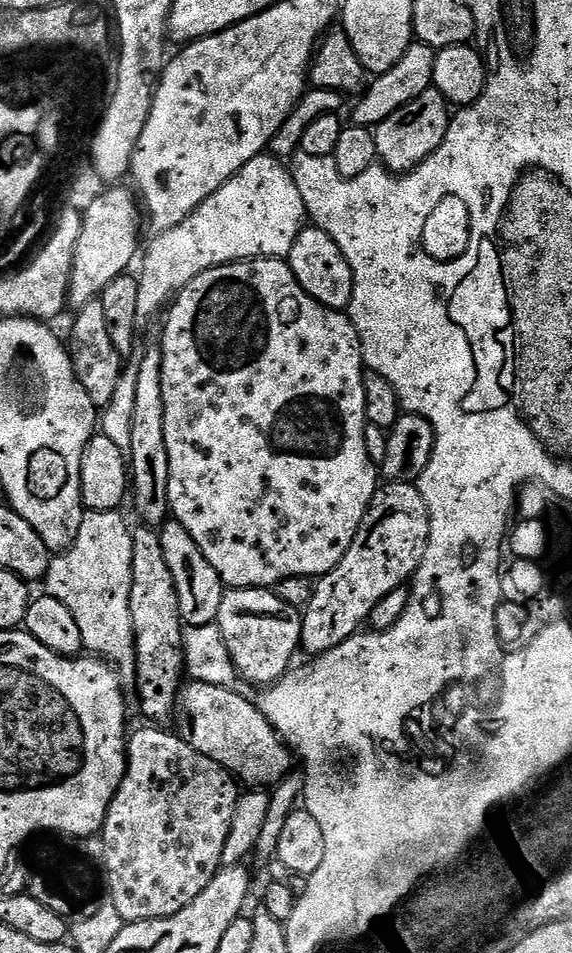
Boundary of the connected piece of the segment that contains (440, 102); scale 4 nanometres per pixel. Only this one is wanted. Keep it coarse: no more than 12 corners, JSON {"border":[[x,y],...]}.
{"border":[[435,86],[374,131],[379,163],[414,171],[451,124]]}

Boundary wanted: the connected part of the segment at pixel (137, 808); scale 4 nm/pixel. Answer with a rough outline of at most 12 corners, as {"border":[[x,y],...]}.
{"border":[[160,726],[127,737],[102,829],[125,924],[222,867],[236,777]]}

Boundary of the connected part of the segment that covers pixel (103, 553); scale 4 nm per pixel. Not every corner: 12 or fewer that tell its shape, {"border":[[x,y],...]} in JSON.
{"border":[[89,512],[42,584],[89,653],[136,671],[133,529]]}

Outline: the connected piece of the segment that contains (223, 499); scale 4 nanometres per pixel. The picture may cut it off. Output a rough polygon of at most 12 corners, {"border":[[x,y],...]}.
{"border":[[283,259],[164,324],[171,515],[319,578],[378,487],[366,365]]}

